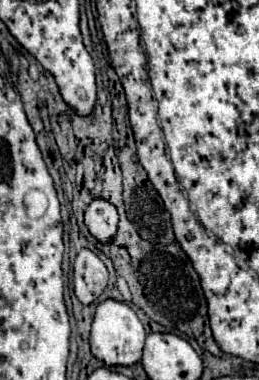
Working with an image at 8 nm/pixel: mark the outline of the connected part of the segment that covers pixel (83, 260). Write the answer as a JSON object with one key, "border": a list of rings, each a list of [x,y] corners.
{"border":[[[81,249],[73,263],[73,289],[81,303],[93,303],[101,291],[107,287],[107,267],[105,263],[91,251]]]}

